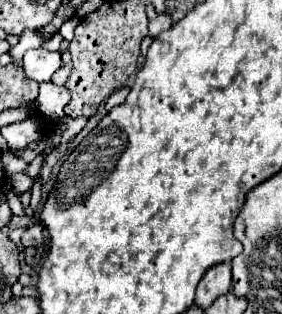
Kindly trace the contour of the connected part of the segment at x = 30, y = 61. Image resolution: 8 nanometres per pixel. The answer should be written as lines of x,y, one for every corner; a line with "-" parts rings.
30,49
24,53
24,73
38,83
50,81
60,67
62,61
58,53
50,53
44,49

